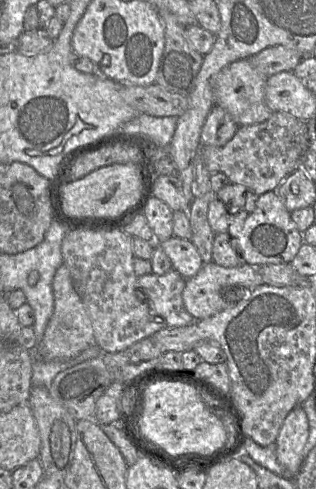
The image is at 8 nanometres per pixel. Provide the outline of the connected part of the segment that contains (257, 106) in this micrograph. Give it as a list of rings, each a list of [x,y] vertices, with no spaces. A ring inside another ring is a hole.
[[[248,59],[230,63],[211,78],[215,105],[227,111],[238,126],[259,124],[266,121],[273,113],[265,102],[267,78],[255,69]]]

